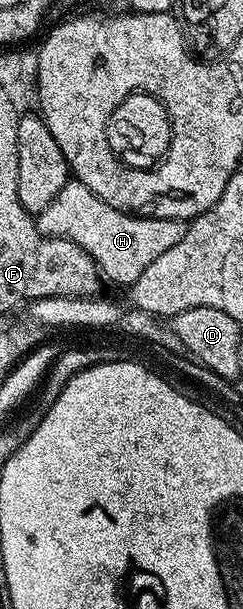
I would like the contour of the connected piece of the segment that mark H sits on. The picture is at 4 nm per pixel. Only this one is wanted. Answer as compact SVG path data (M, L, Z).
M74 177L62 185L62 193L58 193L58 197L54 197L54 201L50 201L50 205L35 216L35 220L36 228L42 234L69 239L90 253L105 280L113 279L125 285L138 281L142 271L152 261L158 260L162 253L178 244L186 228L179 219L146 219L114 209L114 205L106 205L102 197L94 197L94 193L90 193L90 189Z

